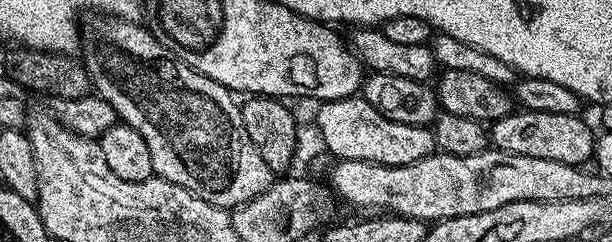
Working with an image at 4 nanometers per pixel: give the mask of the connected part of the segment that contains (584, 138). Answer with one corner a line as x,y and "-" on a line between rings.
514,111
492,122
491,137
502,153
527,155
531,159
547,159
555,163
579,166
595,153
595,133
580,116
571,113
534,113

